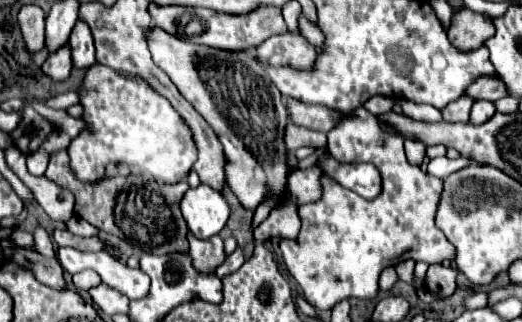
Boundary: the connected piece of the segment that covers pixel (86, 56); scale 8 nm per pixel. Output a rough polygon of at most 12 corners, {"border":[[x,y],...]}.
{"border":[[77,22],[71,36],[73,68],[91,68],[95,48],[89,26]]}

